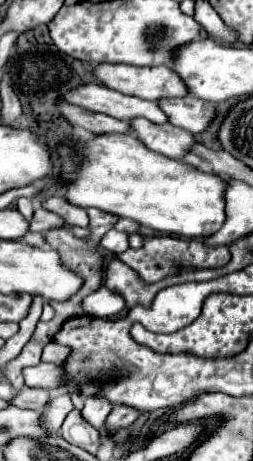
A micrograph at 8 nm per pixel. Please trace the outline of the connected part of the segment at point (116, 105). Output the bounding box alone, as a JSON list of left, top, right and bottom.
[64,83,166,123]

